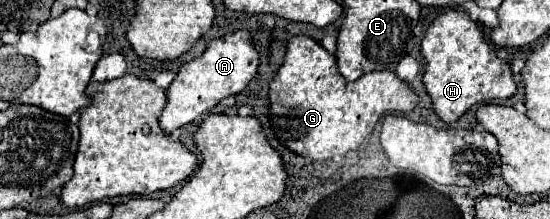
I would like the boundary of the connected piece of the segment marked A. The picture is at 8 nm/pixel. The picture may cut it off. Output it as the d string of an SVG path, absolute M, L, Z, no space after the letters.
M231 33L229 37L211 41L205 53L185 63L177 71L173 83L167 87L165 91L167 103L159 117L161 129L165 129L165 133L179 129L181 125L191 123L201 113L213 109L221 99L241 93L247 87L247 83L255 77L257 67L259 67L259 53L253 49L249 33Z

